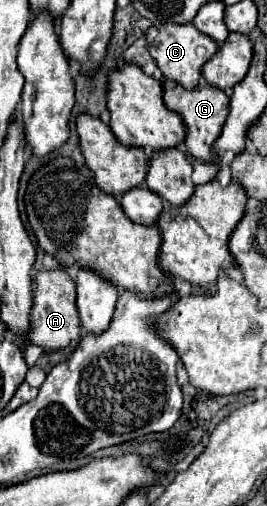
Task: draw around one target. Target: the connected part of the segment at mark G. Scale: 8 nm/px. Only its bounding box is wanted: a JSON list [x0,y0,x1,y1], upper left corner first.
[163,84,229,162]

